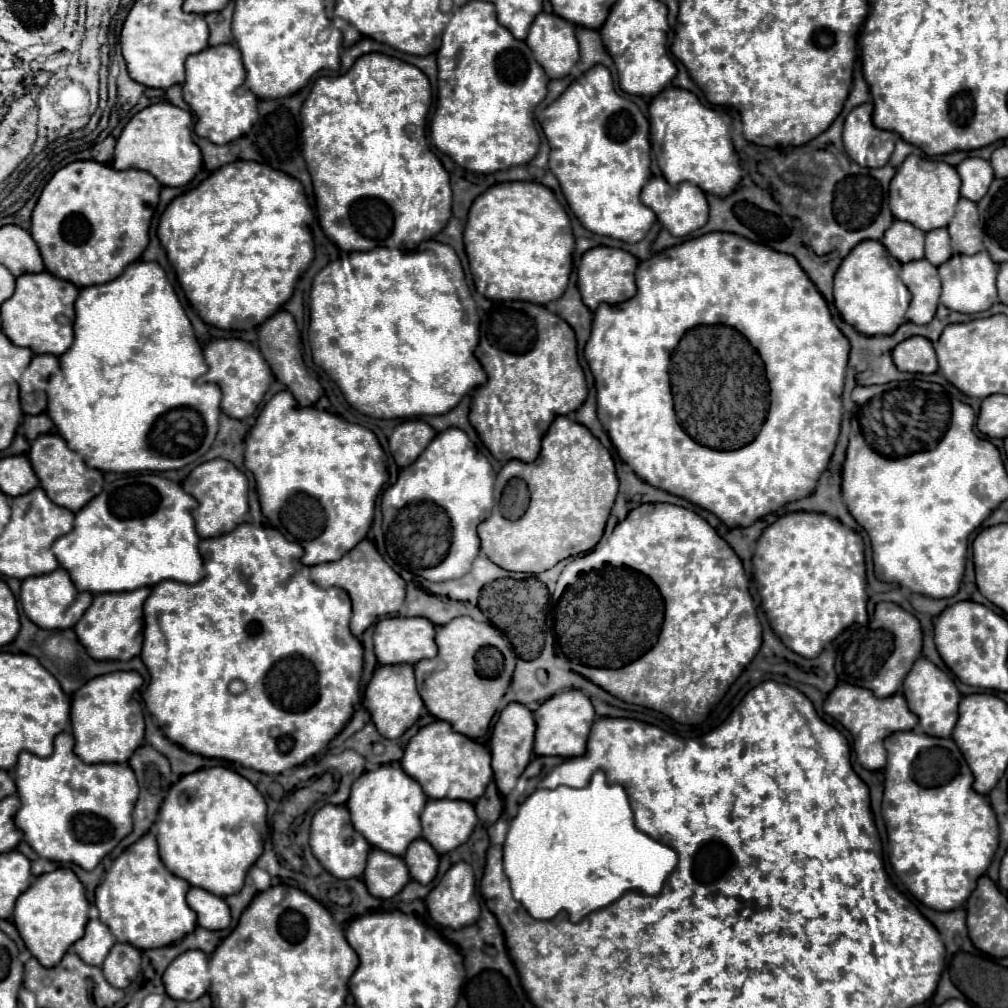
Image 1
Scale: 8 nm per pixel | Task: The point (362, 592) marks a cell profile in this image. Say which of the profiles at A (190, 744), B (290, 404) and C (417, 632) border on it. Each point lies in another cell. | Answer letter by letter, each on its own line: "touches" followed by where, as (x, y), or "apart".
A: touches (340, 588)
B: touches (341, 556)
C: touches (385, 617)

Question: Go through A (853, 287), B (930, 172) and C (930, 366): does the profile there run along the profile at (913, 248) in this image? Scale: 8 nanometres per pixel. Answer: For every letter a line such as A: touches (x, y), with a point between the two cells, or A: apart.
A: touches (888, 252)
B: touches (911, 223)
C: apart

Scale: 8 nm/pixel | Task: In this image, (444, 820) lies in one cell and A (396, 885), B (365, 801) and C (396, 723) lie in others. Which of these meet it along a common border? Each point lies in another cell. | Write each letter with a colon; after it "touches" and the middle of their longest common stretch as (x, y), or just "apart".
A: apart
B: touches (419, 818)
C: apart

